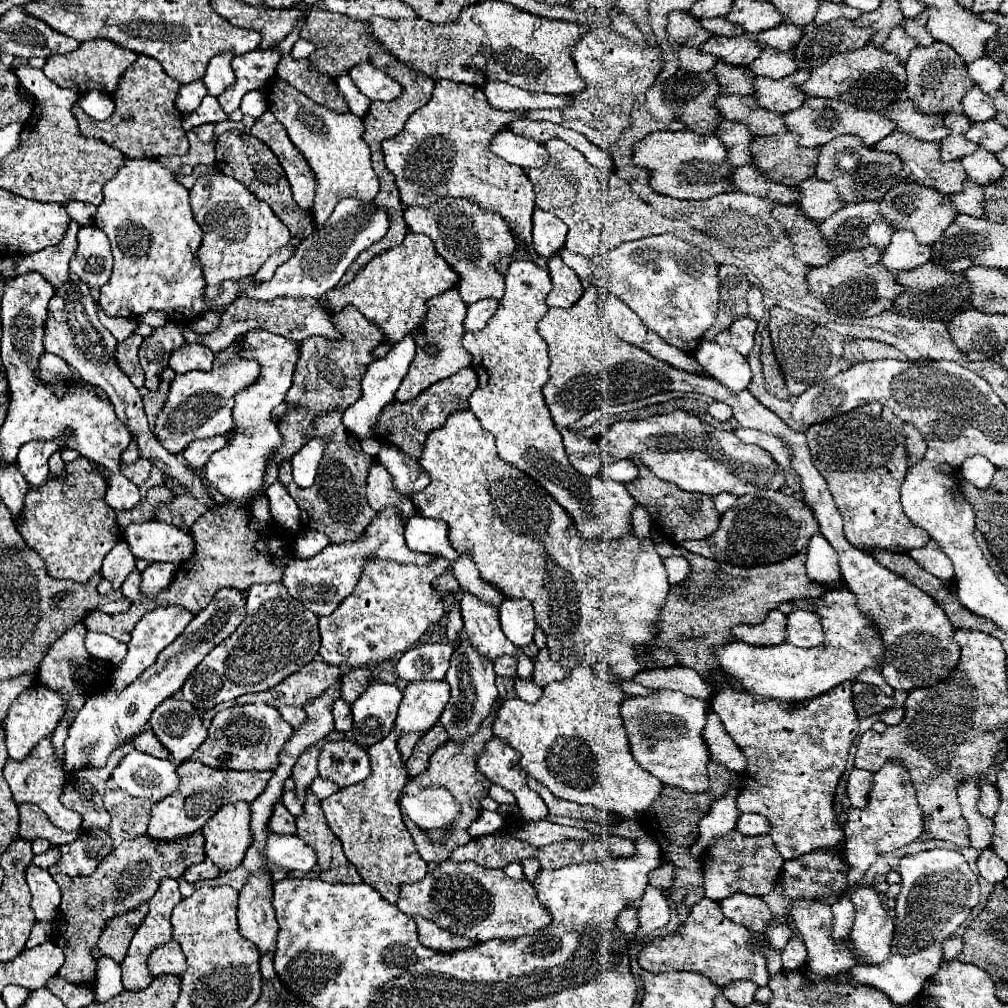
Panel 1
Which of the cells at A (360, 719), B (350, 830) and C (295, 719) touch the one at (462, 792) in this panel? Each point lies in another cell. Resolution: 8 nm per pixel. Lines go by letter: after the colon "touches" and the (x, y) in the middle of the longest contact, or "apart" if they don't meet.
A: apart
B: touches (414, 843)
C: apart

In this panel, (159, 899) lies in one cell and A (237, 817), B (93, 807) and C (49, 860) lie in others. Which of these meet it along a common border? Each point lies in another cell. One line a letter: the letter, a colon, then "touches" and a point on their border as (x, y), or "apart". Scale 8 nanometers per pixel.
A: apart
B: apart
C: apart

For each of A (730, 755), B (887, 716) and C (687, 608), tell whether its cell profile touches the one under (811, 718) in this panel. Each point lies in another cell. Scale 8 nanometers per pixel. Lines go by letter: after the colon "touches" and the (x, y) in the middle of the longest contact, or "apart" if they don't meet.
A: touches (731, 737)
B: apart
C: touches (712, 670)

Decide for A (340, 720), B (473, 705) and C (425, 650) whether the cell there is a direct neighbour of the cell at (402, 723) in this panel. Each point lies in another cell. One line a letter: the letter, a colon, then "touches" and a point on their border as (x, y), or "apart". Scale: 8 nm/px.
A: apart
B: touches (447, 700)
C: touches (426, 680)

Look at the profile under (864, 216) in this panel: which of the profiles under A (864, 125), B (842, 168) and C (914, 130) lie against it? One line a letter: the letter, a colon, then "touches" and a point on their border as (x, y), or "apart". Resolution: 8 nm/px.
A: apart
B: touches (861, 201)
C: apart

